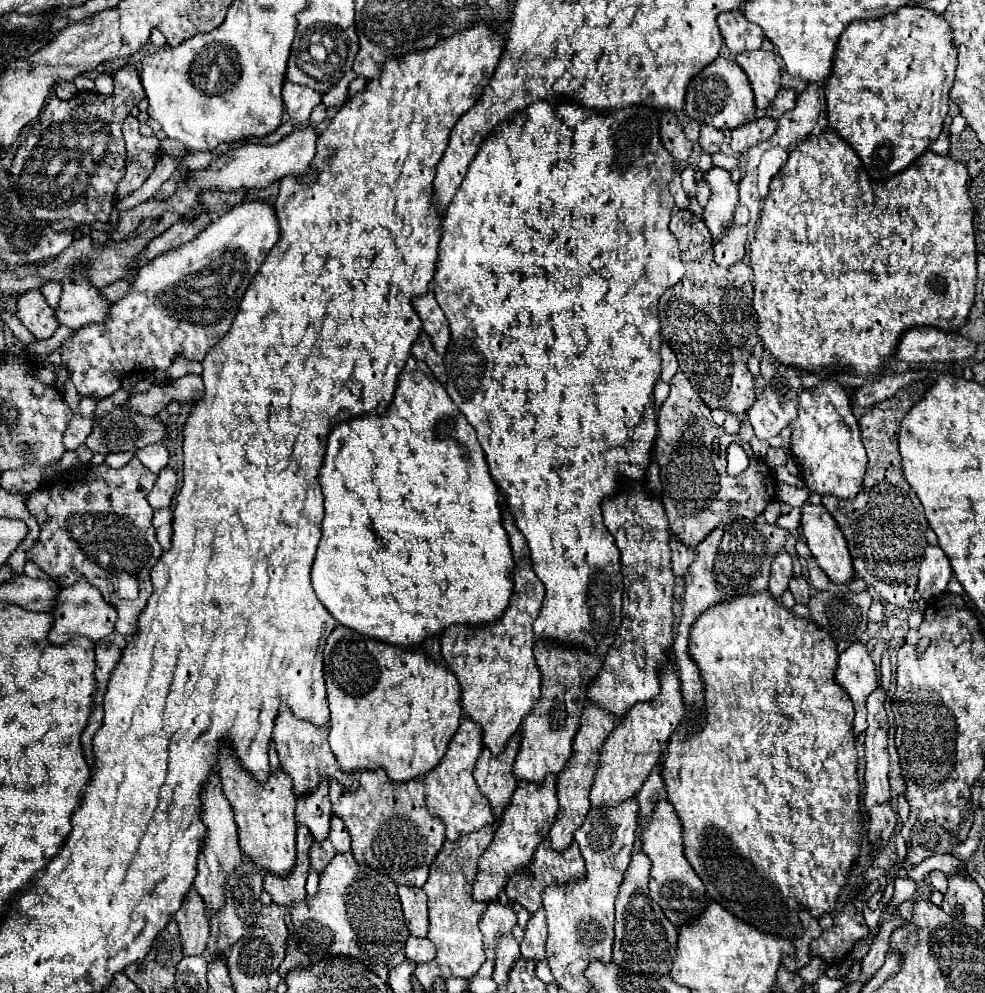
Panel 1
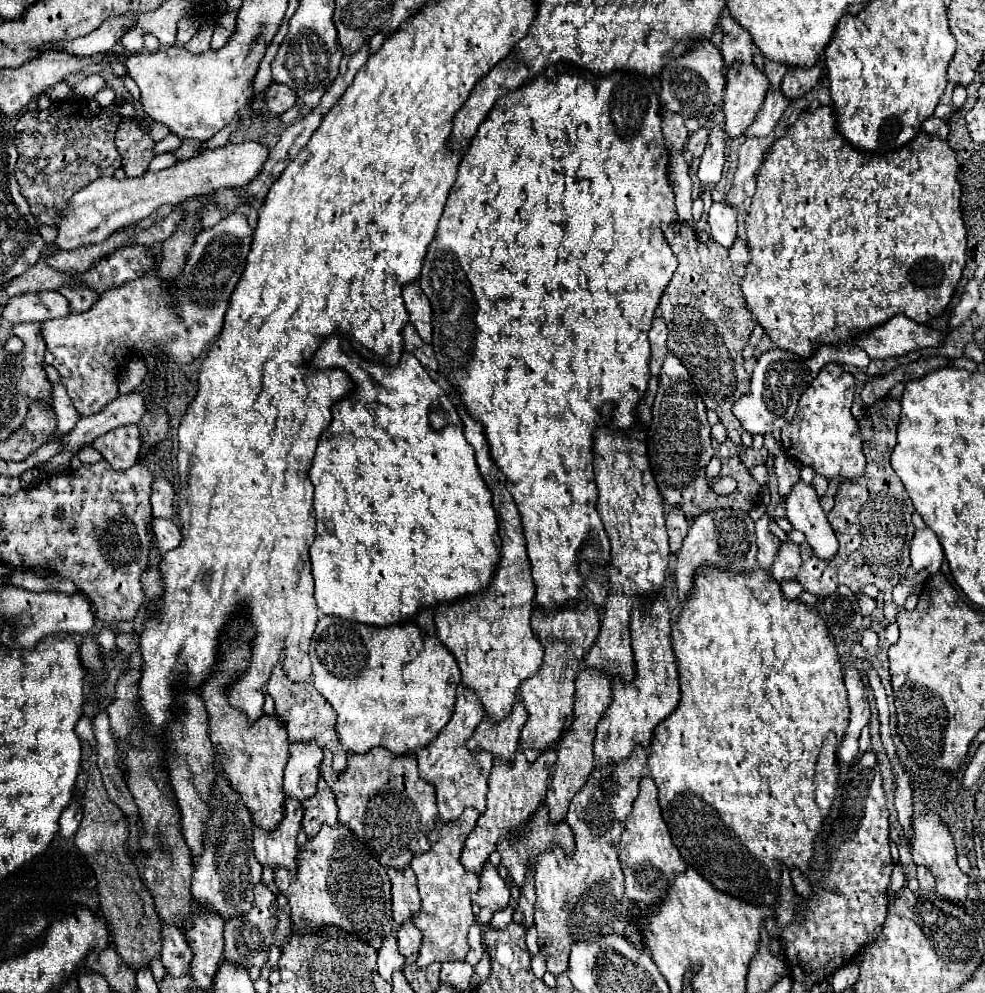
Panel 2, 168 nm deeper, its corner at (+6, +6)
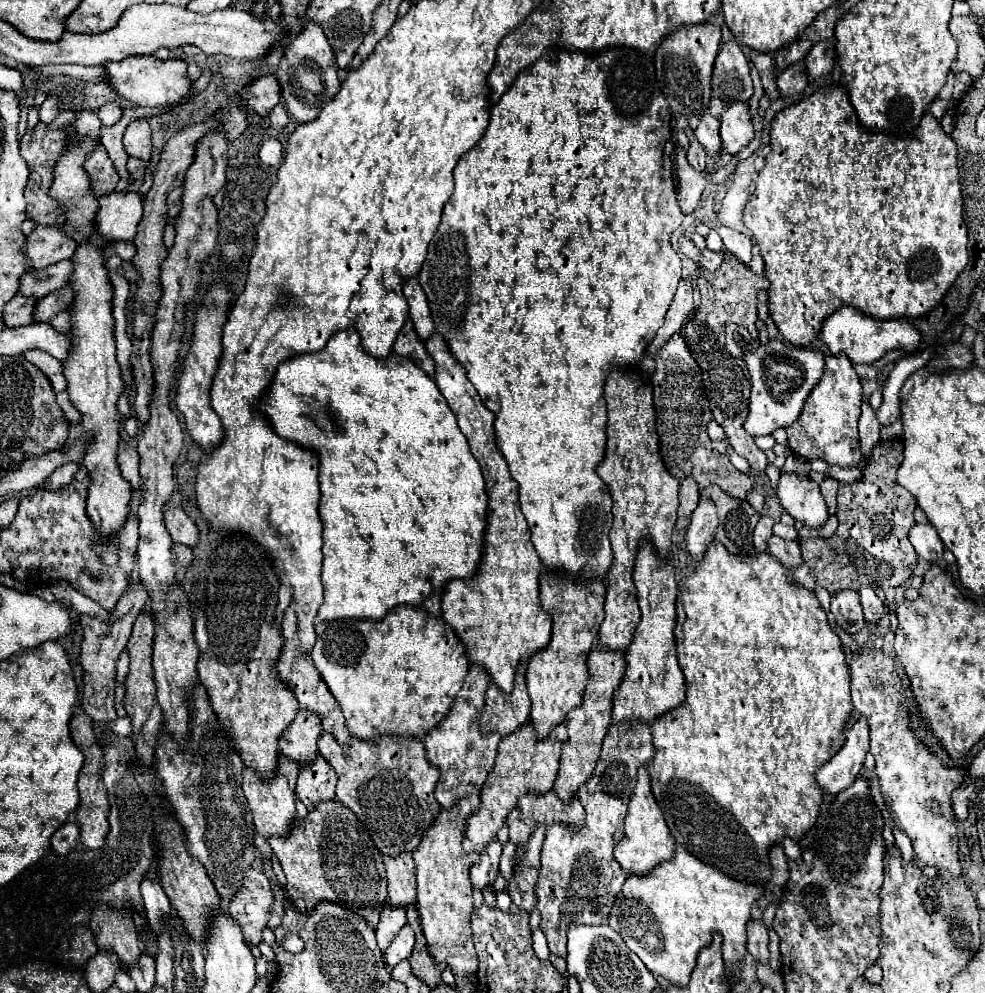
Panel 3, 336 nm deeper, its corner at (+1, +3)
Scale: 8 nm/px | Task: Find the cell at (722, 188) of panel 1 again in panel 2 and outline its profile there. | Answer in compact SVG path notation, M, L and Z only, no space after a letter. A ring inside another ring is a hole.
M719 125L711 127L707 149L701 157L701 165L697 171L697 177L703 185L715 185L721 181L725 163L725 131L721 131Z

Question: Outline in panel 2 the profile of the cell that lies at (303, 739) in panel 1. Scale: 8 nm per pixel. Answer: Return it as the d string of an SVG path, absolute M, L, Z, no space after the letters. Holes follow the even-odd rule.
M281 663L275 665L271 679L267 683L267 693L273 697L275 701L275 713L279 717L279 721L285 725L289 743L303 743L303 741L317 741L317 745L321 749L329 749L333 753L333 763L331 767L337 773L345 771L345 759L347 759L347 751L341 747L341 743L337 741L335 735L335 711L331 709L331 705L327 703L325 697L321 697L321 693L317 693L317 689L307 683L307 685L299 685L299 683L291 683L285 675L285 671L281 669Z

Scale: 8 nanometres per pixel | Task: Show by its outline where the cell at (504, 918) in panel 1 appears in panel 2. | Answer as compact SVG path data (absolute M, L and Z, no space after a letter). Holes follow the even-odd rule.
M485 863L483 873L481 873L481 887L477 893L471 895L471 901L475 905L479 905L481 909L487 907L495 913L495 911L507 909L509 899L511 899L511 893L505 887L505 881L499 877L497 869L493 869L489 863Z

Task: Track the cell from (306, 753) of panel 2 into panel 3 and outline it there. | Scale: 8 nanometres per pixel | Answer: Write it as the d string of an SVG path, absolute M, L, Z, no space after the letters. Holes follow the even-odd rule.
M300 710L296 718L292 720L290 728L280 736L278 746L284 756L290 760L296 760L298 764L312 762L318 752L318 736L320 736L320 718L314 712L304 712Z

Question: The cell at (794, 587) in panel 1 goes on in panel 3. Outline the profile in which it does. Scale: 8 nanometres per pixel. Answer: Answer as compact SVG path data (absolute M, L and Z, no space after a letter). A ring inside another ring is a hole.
M772 536L768 540L768 550L774 554L786 568L798 568L802 564L800 546L796 540L782 540L778 536Z

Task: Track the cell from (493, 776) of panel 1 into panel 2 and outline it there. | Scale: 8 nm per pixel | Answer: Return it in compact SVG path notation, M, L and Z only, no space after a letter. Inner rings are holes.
M517 701L507 719L495 723L489 717L485 717L479 723L479 727L475 729L475 733L471 735L471 739L467 741L467 749L471 749L471 753L487 751L495 757L513 759L517 745L519 745L517 743L519 733L523 729L525 721L527 721L527 711L525 711L523 703Z

